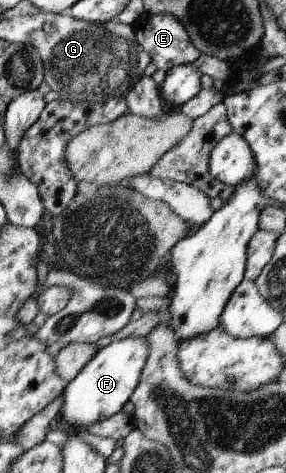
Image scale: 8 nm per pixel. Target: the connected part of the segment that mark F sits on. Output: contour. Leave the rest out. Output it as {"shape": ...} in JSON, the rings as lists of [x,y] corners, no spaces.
{"shape":[[[144,337],[117,339],[99,349],[95,356],[77,373],[77,376],[64,385],[58,419],[66,426],[79,430],[89,427],[95,421],[107,419],[118,413],[129,402],[131,393],[139,383],[143,365],[147,361],[149,345]]]}

